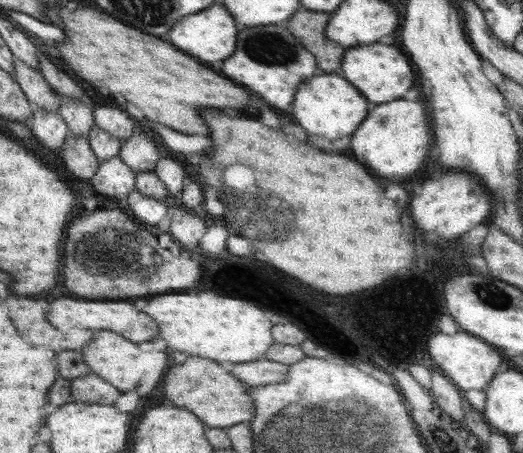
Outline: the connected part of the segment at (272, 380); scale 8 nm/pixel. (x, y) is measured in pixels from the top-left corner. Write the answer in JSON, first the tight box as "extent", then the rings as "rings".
{"extent":[228,358,290,388],"rings":[[[260,358],[252,362],[233,363],[228,367],[236,379],[252,388],[284,382],[290,365]]]}

